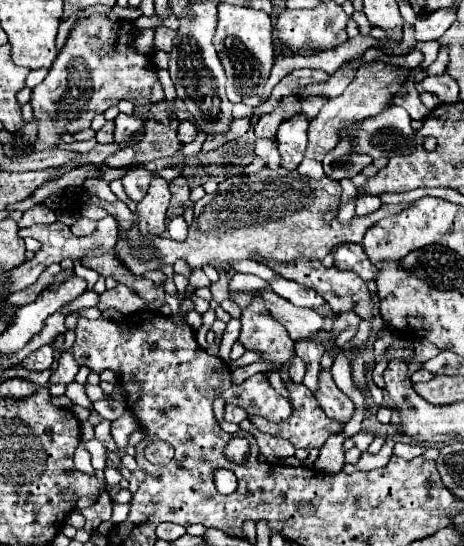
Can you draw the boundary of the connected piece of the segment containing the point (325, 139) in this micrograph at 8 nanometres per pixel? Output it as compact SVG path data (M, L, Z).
M379 59L361 65L357 71L357 77L353 79L353 83L349 83L345 93L335 99L327 99L325 105L321 107L319 115L309 123L309 143L307 143L305 157L323 161L323 157L337 145L339 129L345 125L351 125L355 121L361 121L365 117L373 117L373 115L381 113L385 109L387 101L391 99L391 93L395 93L395 89L399 89L399 77L409 77L409 73L411 73L409 67L395 67L395 65L383 63Z

